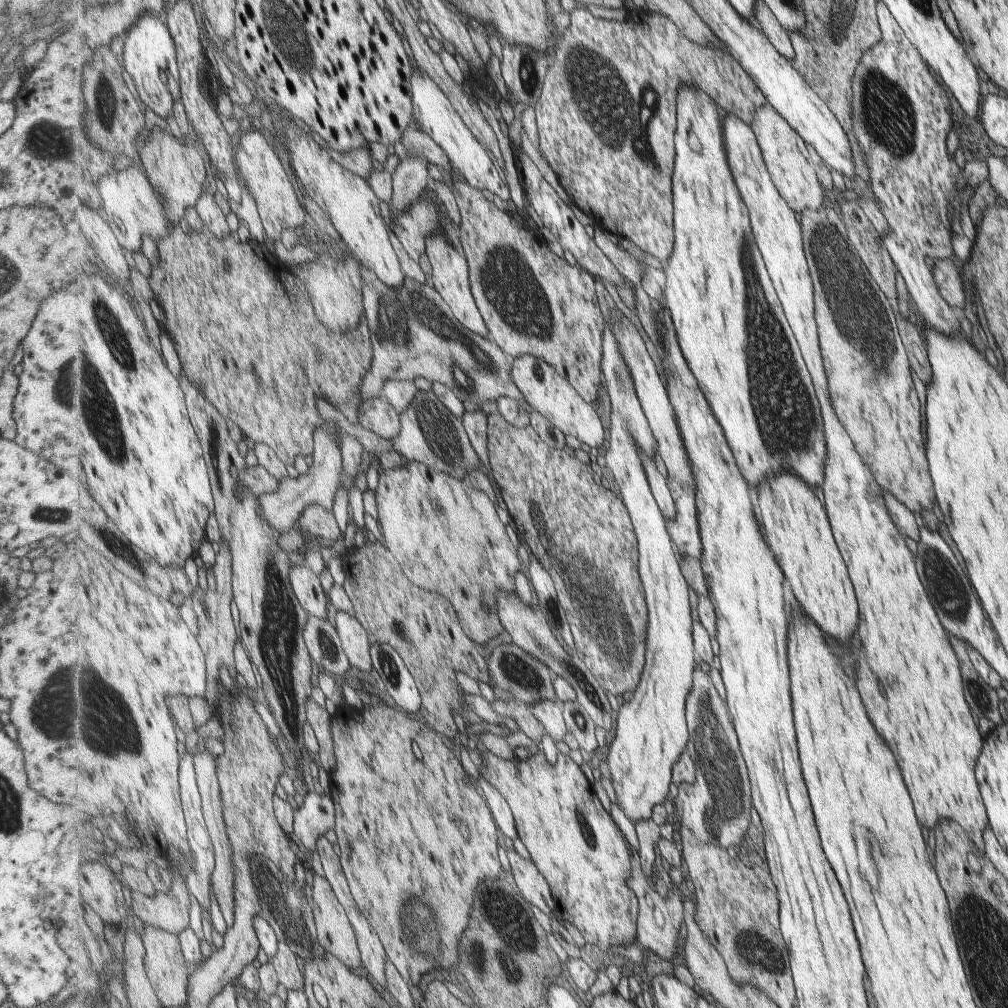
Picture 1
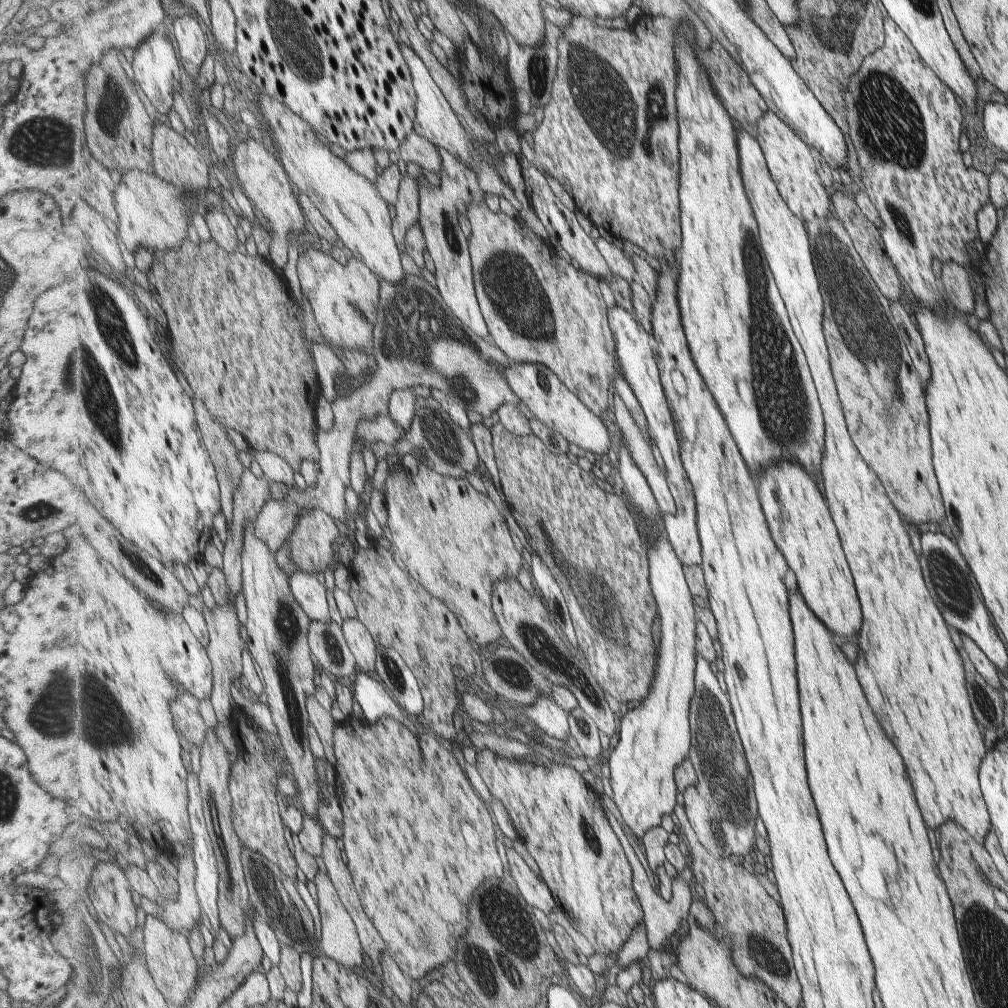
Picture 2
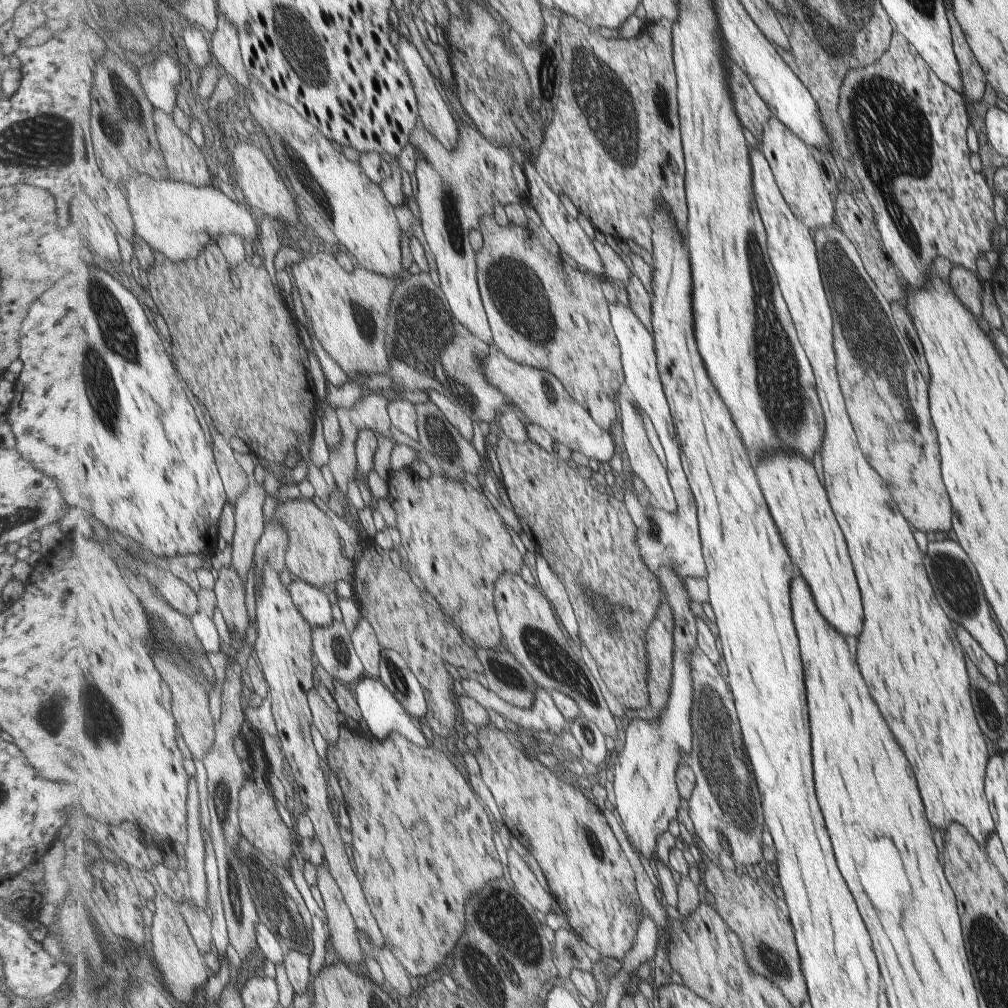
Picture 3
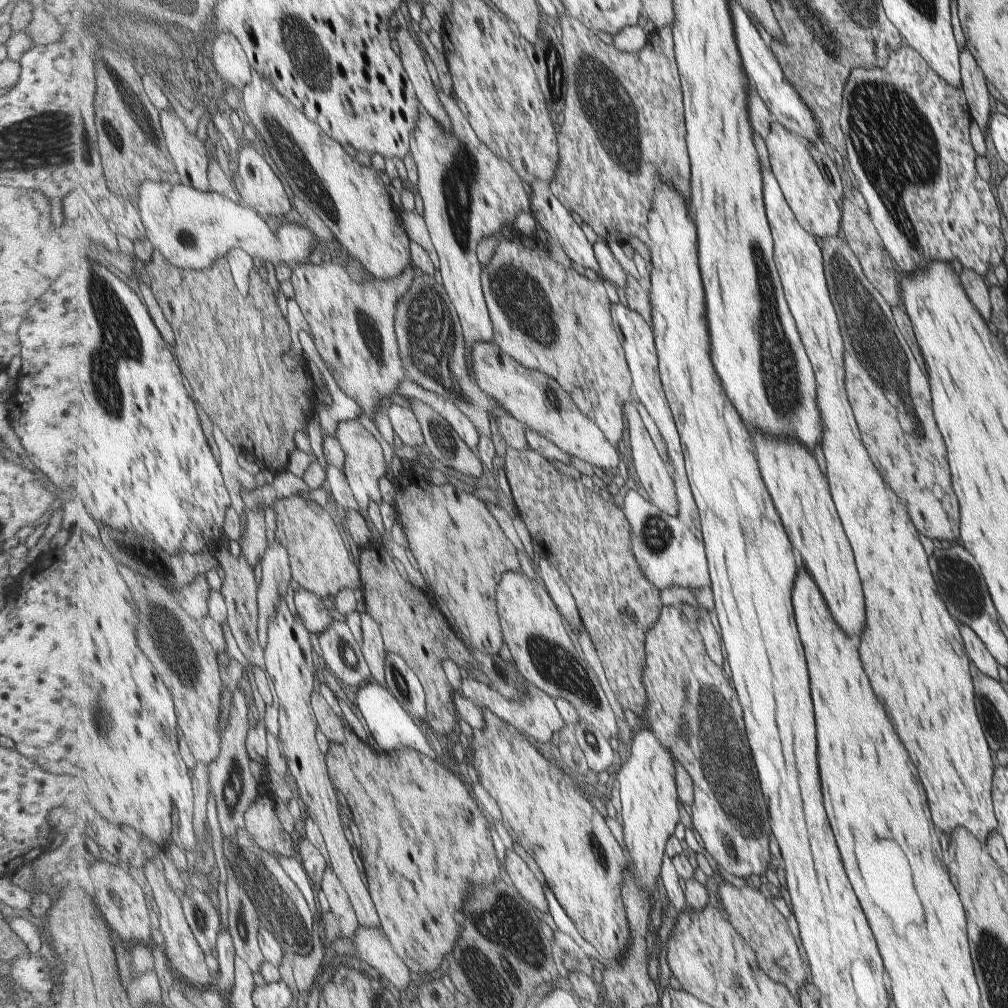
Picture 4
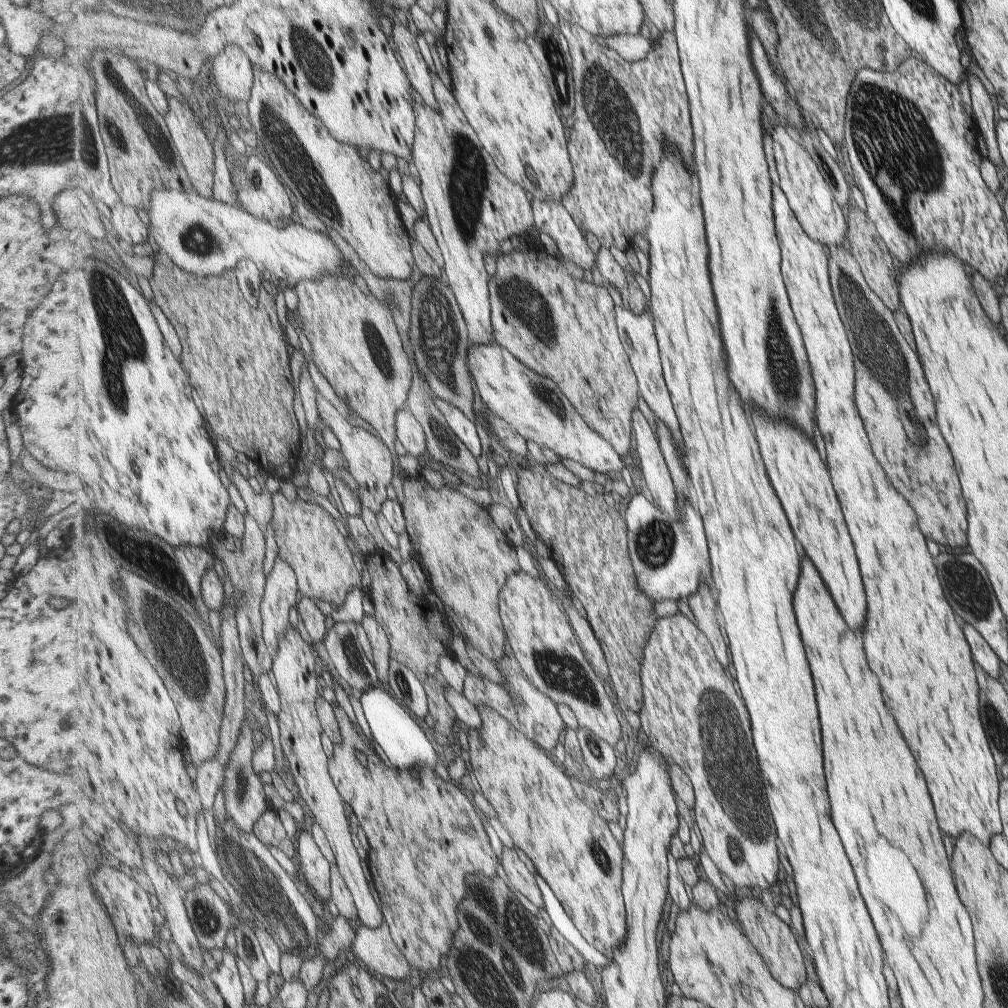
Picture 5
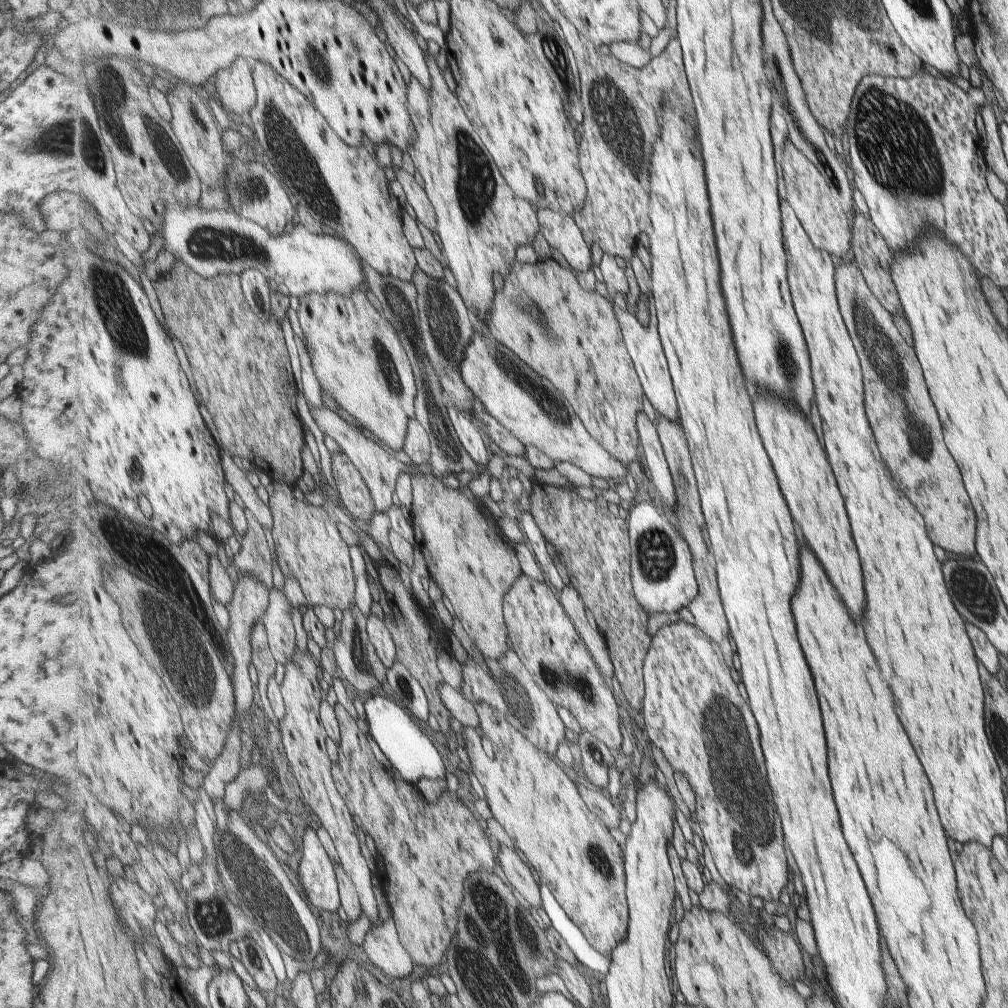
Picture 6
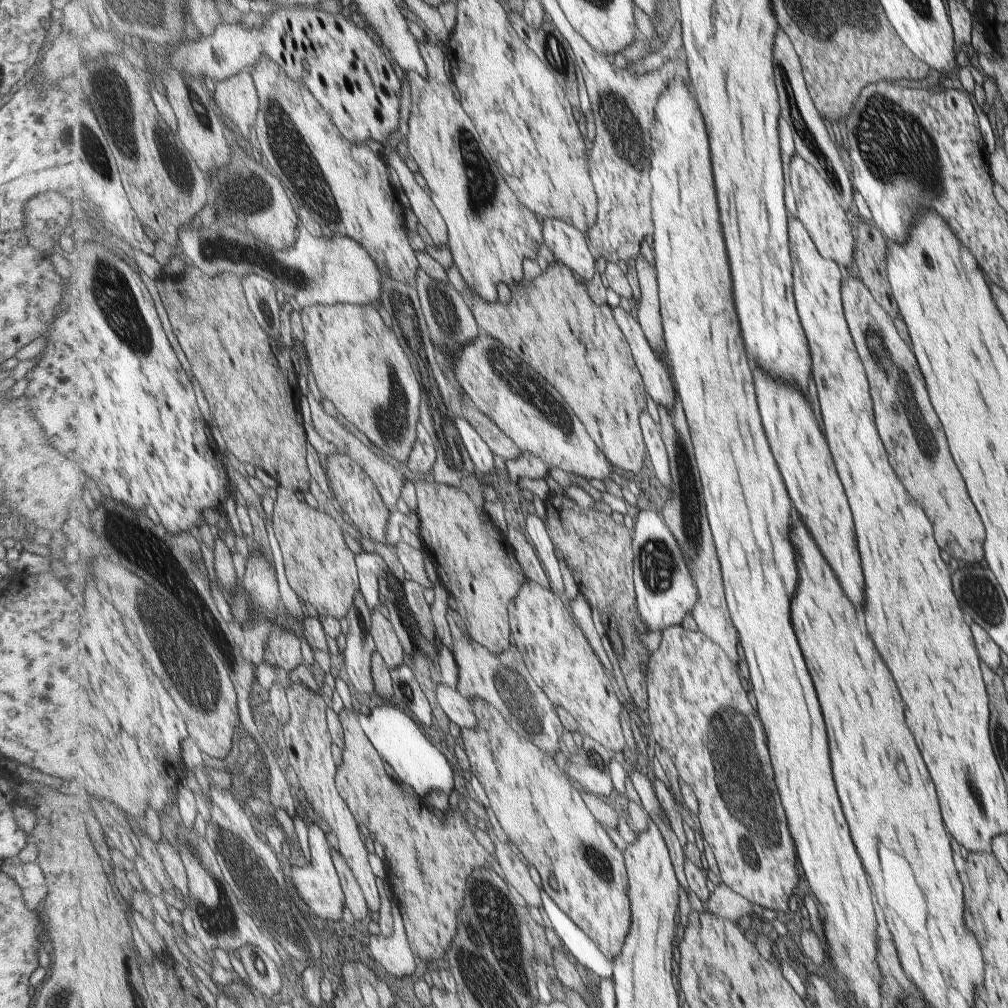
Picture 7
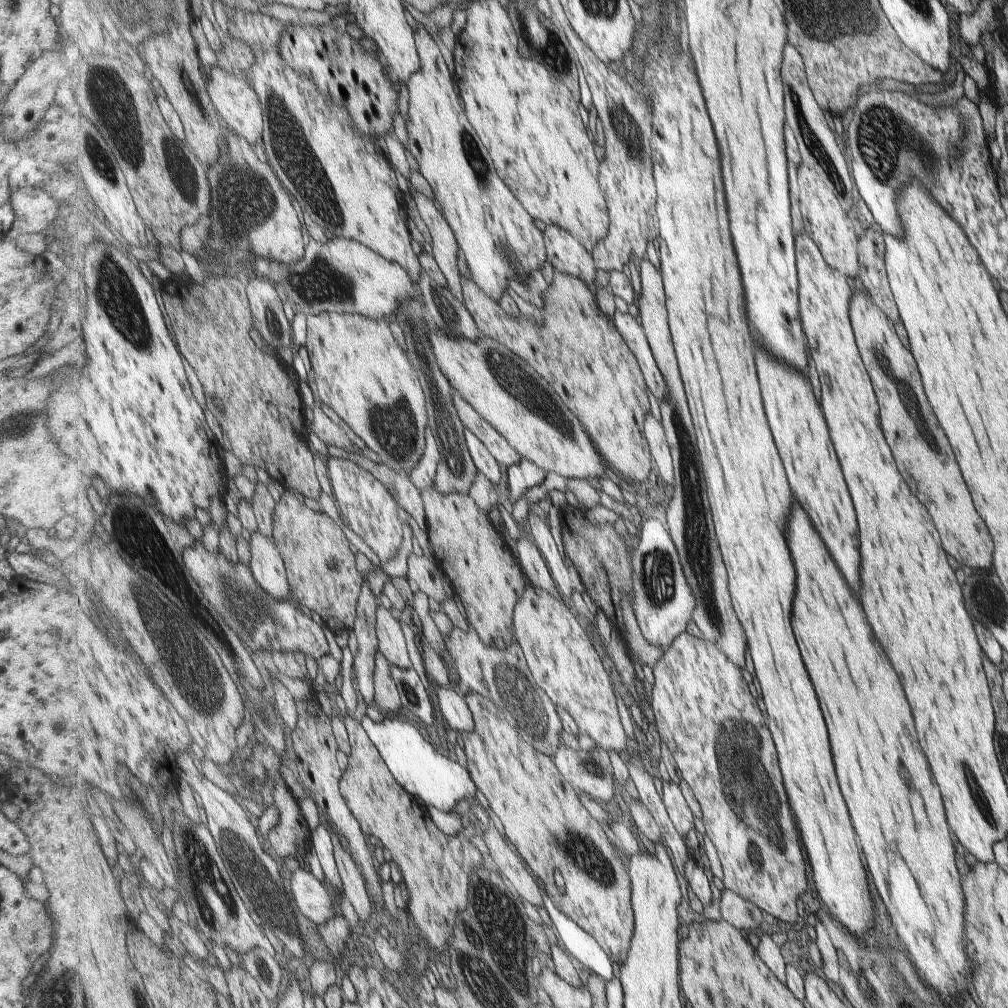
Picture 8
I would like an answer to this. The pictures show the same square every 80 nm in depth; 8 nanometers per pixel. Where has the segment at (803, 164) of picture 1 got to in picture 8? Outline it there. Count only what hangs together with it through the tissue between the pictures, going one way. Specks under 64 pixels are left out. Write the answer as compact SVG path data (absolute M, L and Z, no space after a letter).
M802 163L796 170L799 212L803 222L803 230L821 254L821 258L827 266L841 272L843 276L849 276L850 280L856 282L858 272L857 262L857 240L853 224L847 218L847 214L841 210L839 202L827 190L827 186L821 181L819 176Z

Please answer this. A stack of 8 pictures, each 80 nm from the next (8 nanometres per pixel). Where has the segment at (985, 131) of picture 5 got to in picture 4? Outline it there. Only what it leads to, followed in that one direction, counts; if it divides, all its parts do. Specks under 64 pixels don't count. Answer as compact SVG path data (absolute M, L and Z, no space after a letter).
M967 48L960 54L961 87L973 120L983 136L989 120L989 93L985 88L985 79L981 69Z

